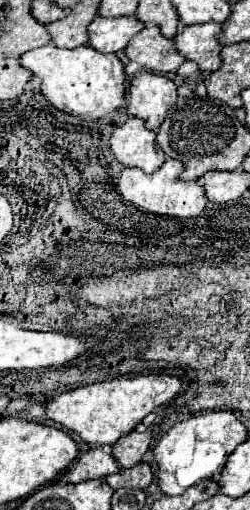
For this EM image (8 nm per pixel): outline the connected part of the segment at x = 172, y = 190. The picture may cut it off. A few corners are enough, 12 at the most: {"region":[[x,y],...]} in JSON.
{"region":[[167,159],[151,175],[123,169],[121,195],[167,217],[199,217],[207,195]]}

